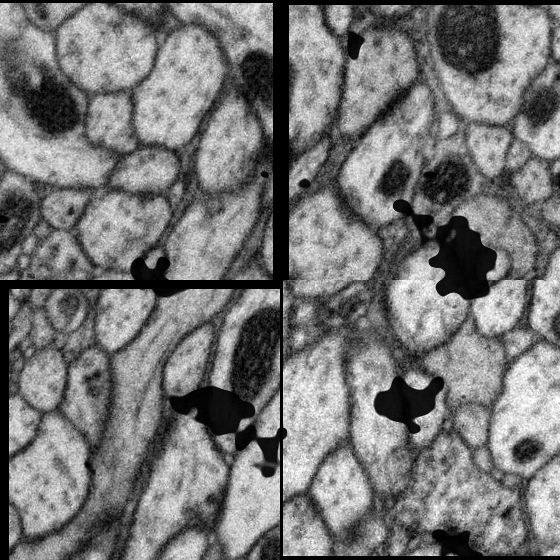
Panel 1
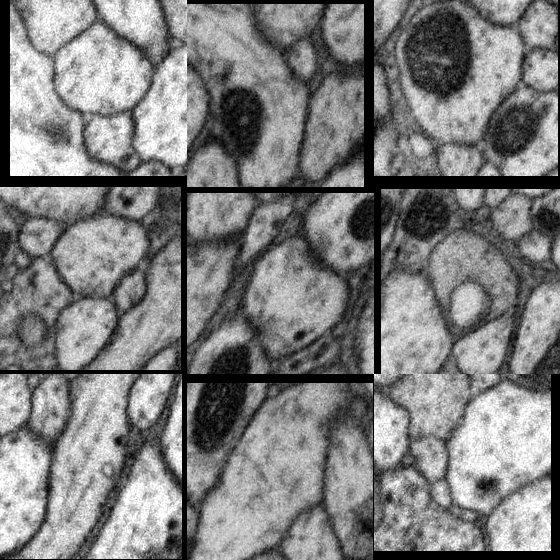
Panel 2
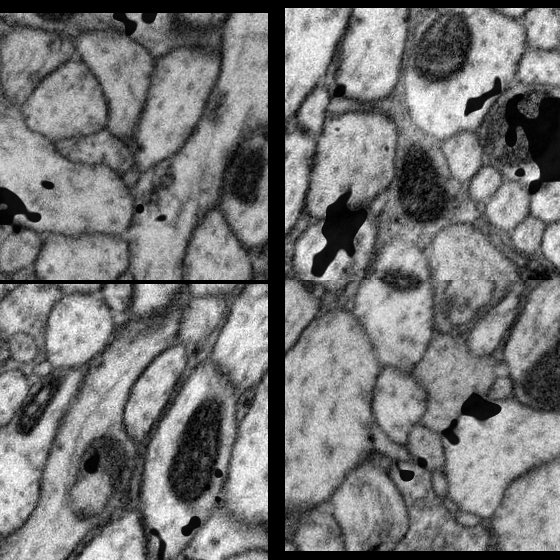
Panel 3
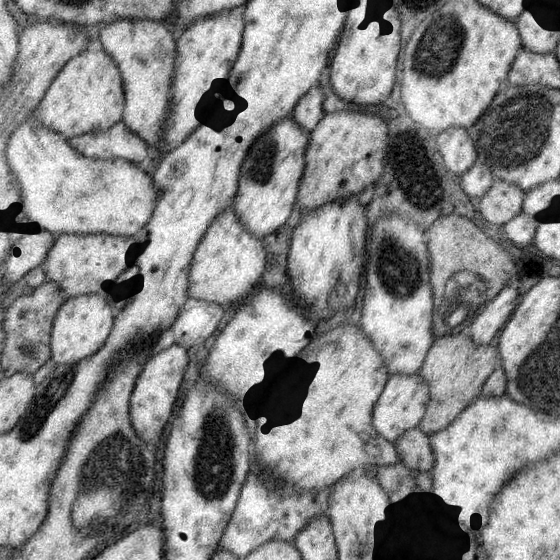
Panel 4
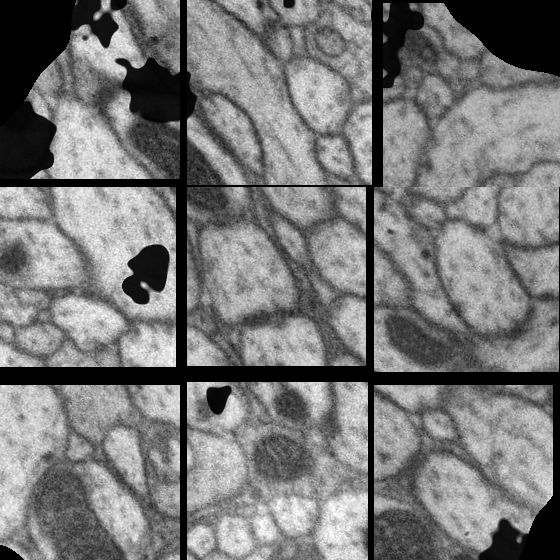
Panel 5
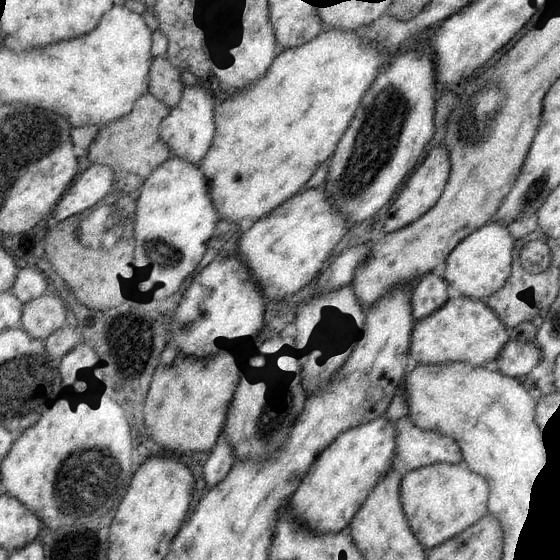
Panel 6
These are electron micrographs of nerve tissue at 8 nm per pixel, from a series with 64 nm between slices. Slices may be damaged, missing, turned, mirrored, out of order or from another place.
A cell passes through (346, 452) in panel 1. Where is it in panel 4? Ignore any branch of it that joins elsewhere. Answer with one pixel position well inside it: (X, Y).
(319, 553)

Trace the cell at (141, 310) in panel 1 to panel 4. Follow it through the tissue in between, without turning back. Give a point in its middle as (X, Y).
(82, 325)

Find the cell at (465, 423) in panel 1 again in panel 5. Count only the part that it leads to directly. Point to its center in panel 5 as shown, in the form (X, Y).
(42, 338)

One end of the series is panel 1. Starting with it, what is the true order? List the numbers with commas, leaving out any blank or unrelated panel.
1, 2, 5, 6, 3, 4

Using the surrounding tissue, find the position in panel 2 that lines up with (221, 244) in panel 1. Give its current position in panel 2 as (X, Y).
(207, 283)

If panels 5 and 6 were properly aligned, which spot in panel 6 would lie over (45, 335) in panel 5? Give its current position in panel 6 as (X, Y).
(166, 82)

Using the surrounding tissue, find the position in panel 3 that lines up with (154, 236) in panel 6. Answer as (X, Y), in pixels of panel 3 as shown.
(412, 293)

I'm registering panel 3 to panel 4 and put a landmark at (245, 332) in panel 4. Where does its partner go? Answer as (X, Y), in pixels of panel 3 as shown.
(241, 331)

